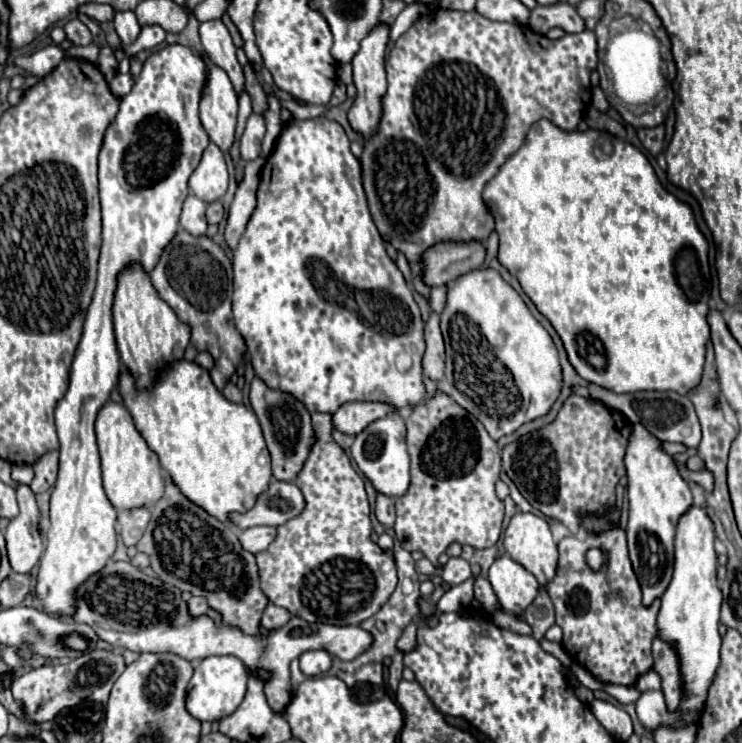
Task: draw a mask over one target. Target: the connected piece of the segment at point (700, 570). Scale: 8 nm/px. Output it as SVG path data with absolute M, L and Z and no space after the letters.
M692 505L676 525L676 559L674 559L674 575L672 581L662 595L662 607L658 613L658 629L660 637L676 643L676 651L680 657L680 673L686 689L686 697L682 701L682 709L700 711L706 701L708 687L714 681L714 675L720 665L720 605L722 591L716 581L716 565L718 557L714 551L714 523L706 511L706 507Z

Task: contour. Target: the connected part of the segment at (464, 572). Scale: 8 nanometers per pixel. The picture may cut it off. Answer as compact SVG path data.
M450 557L448 563L442 569L442 575L440 575L440 579L448 585L458 585L458 583L470 579L470 577L472 577L470 563L464 561L462 557Z

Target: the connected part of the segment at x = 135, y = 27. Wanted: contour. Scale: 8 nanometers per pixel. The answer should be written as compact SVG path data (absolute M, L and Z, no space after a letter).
M118 11L114 15L114 25L116 25L116 33L118 33L122 45L134 43L136 37L140 35L140 25L132 11Z

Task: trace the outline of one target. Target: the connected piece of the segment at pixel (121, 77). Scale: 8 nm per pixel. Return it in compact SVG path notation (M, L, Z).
M118 73L112 81L110 81L110 91L114 93L114 95L118 95L118 97L124 97L124 95L128 95L128 91L132 89L132 83L134 83L134 77L132 77L132 73Z

